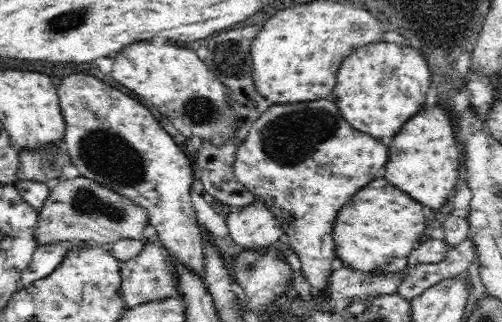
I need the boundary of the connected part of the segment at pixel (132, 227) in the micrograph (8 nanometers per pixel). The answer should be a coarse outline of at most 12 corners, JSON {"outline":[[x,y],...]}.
{"outline":[[80,175],[50,189],[37,245],[141,240],[145,208]]}

